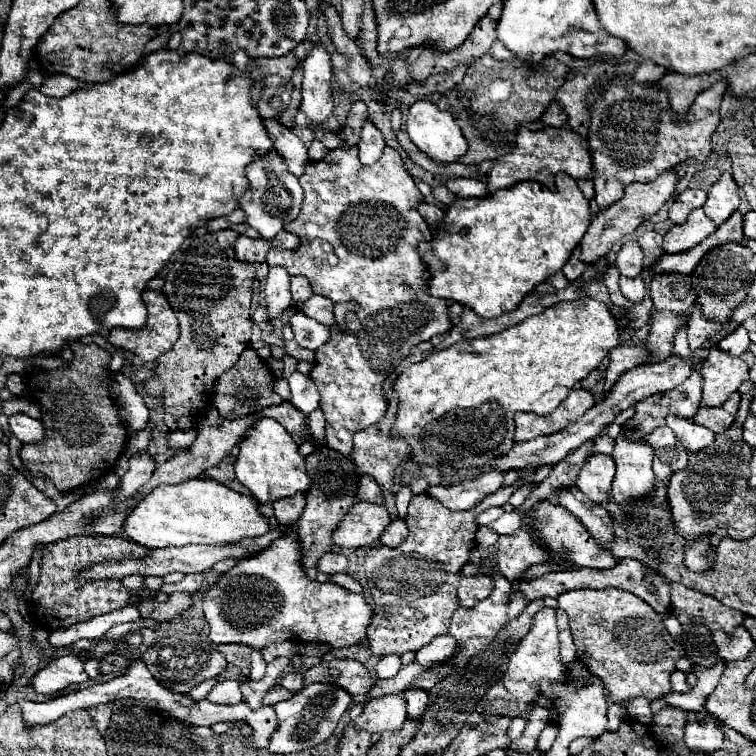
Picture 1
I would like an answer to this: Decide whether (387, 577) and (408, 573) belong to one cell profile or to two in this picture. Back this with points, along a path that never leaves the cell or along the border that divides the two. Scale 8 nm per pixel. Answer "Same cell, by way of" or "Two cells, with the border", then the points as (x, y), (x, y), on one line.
Same cell, by way of (397, 575)

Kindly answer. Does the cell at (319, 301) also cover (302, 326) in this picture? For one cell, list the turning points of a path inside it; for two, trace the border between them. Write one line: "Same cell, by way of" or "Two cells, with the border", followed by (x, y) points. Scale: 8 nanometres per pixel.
Two cells, with the border (300, 309), (305, 316), (313, 318), (313, 320), (317, 320), (320, 324), (331, 328)

